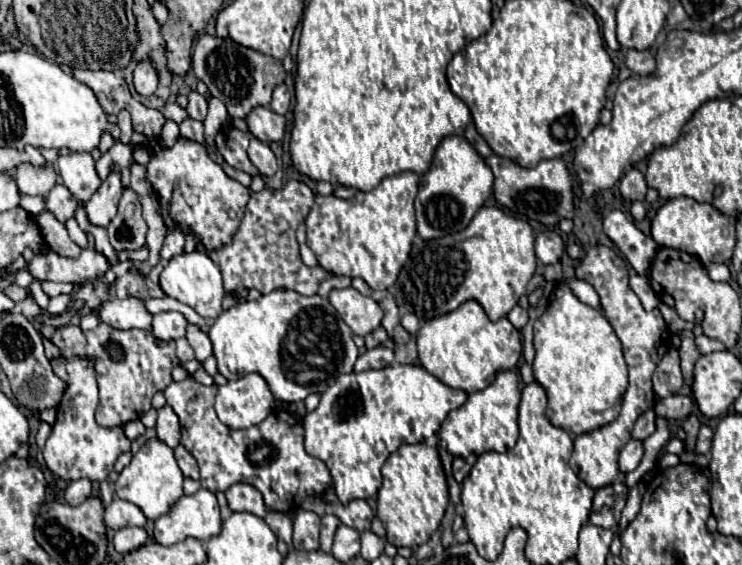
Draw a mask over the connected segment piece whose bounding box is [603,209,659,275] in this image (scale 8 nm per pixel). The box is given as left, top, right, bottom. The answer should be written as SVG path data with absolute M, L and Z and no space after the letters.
M614 209L603 219L603 231L621 249L627 261L635 267L639 275L647 275L649 263L657 253L657 243L643 235L633 220L623 211Z

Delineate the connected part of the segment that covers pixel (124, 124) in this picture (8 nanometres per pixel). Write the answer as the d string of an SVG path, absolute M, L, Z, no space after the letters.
M121 111L117 115L117 125L121 129L121 135L119 135L119 141L121 143L129 143L131 139L131 133L133 133L133 127L131 127L131 115L127 111Z

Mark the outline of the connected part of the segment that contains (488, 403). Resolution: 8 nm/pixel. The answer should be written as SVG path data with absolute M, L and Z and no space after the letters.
M513 371L497 373L495 381L483 391L469 395L467 403L447 415L441 423L439 439L443 447L455 455L467 459L471 453L481 455L485 451L505 453L515 447L519 429L517 429L517 407L519 407L519 377Z

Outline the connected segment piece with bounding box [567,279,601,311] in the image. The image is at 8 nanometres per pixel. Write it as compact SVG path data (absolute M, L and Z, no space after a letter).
M573 279L573 281L567 281L567 285L573 289L573 293L579 297L579 301L583 301L583 303L591 305L593 309L601 311L601 301L597 299L597 291L593 291L593 287L587 281Z

